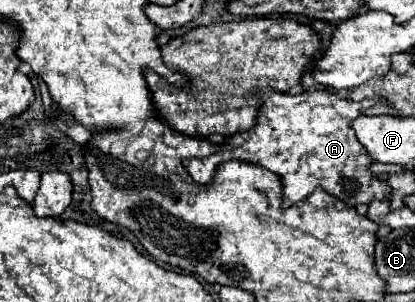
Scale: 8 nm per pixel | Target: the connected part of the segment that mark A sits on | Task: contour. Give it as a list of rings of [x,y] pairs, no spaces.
[[[314,90],[314,92],[302,92],[302,94],[284,94],[284,92],[266,92],[262,96],[260,102],[260,110],[256,116],[256,124],[250,130],[244,132],[236,132],[230,138],[226,138],[216,152],[212,152],[206,158],[186,158],[184,160],[184,168],[188,170],[190,178],[196,184],[210,184],[214,178],[216,168],[222,162],[228,160],[242,160],[248,164],[256,164],[262,166],[274,174],[280,176],[282,182],[282,204],[284,208],[290,208],[292,204],[300,202],[302,198],[306,198],[308,194],[312,194],[316,188],[322,188],[324,192],[340,198],[342,202],[346,202],[348,206],[356,206],[356,204],[370,204],[372,200],[386,200],[388,198],[388,184],[380,178],[376,178],[370,172],[370,164],[372,160],[368,158],[364,146],[360,146],[360,142],[356,142],[356,134],[352,134],[350,122],[354,118],[360,116],[360,104],[340,98],[334,92],[328,90]]]

